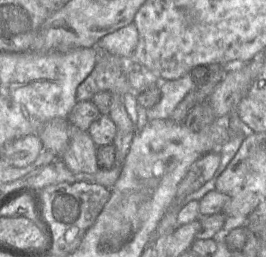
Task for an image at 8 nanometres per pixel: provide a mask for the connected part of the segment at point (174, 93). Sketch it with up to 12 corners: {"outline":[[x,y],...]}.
{"outline":[[187,73],[159,80],[161,97],[154,107],[137,104],[136,132],[149,121],[170,119],[195,84]]}

